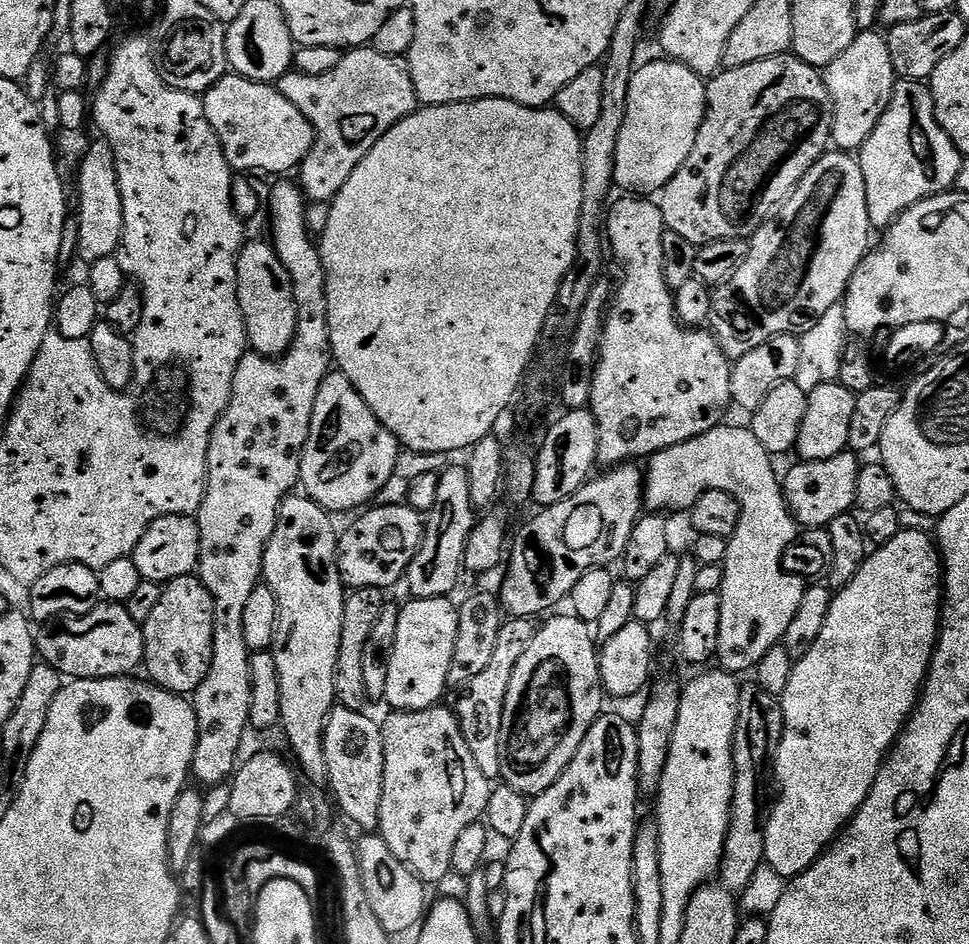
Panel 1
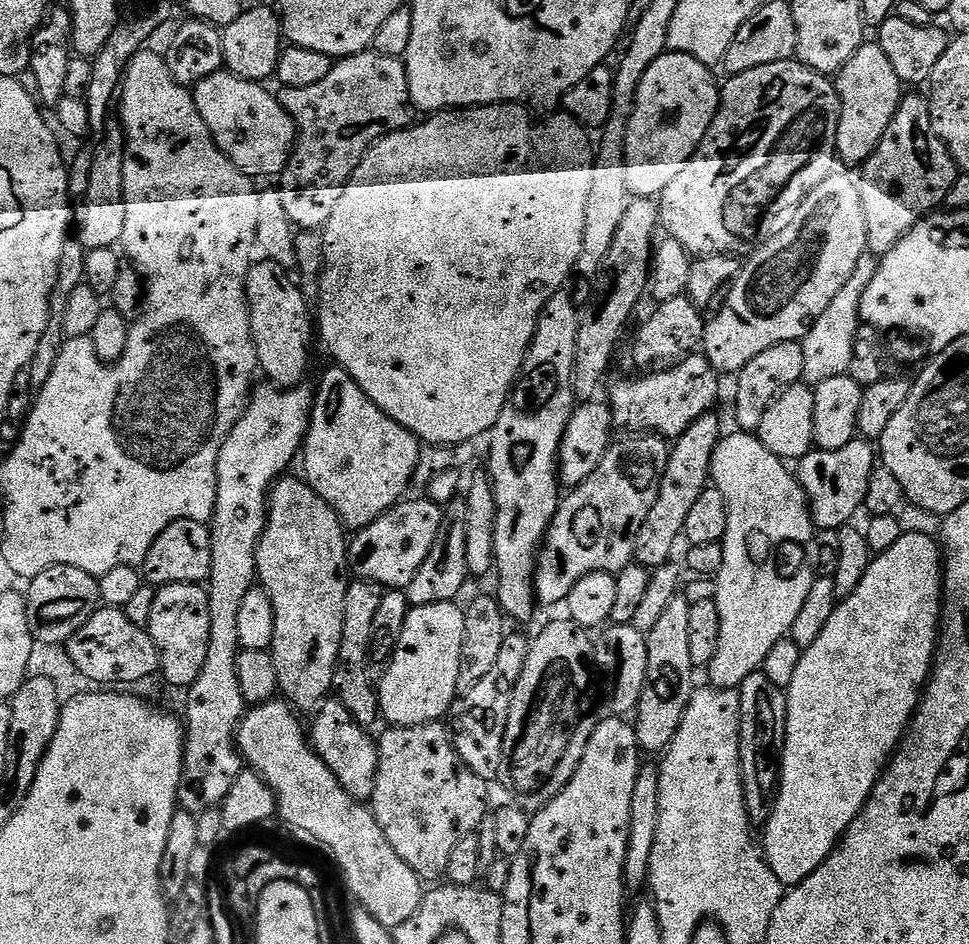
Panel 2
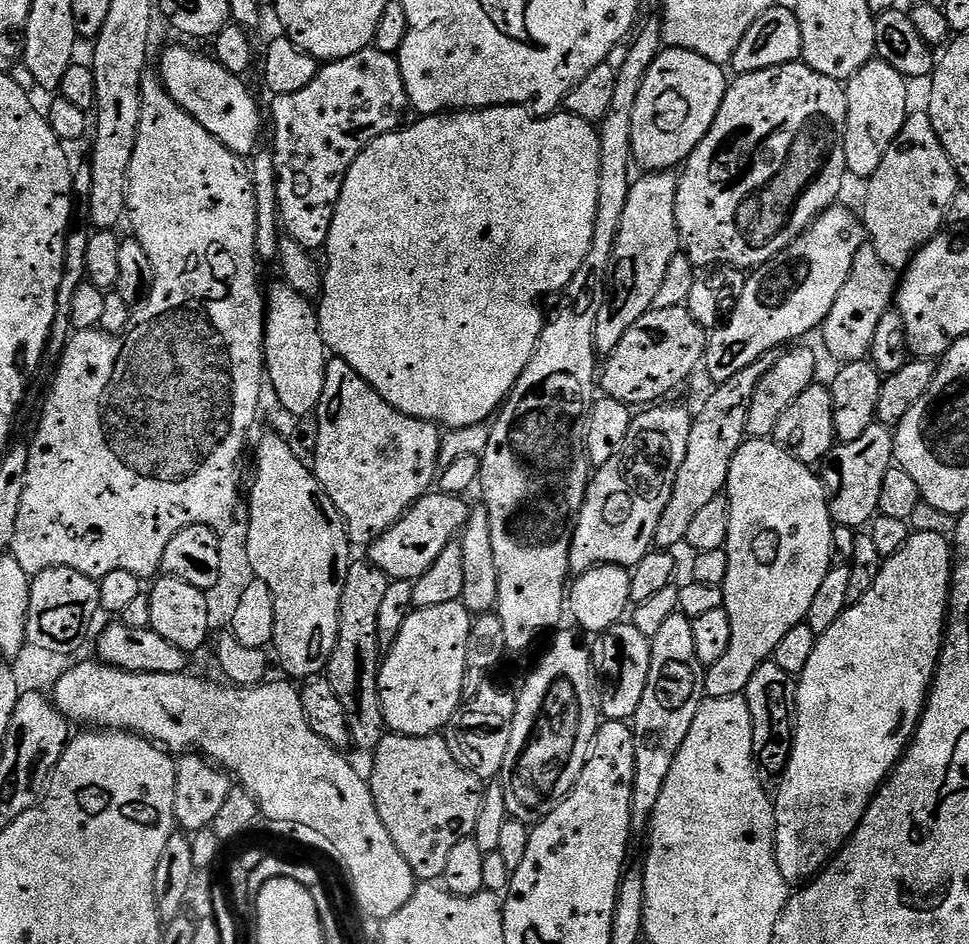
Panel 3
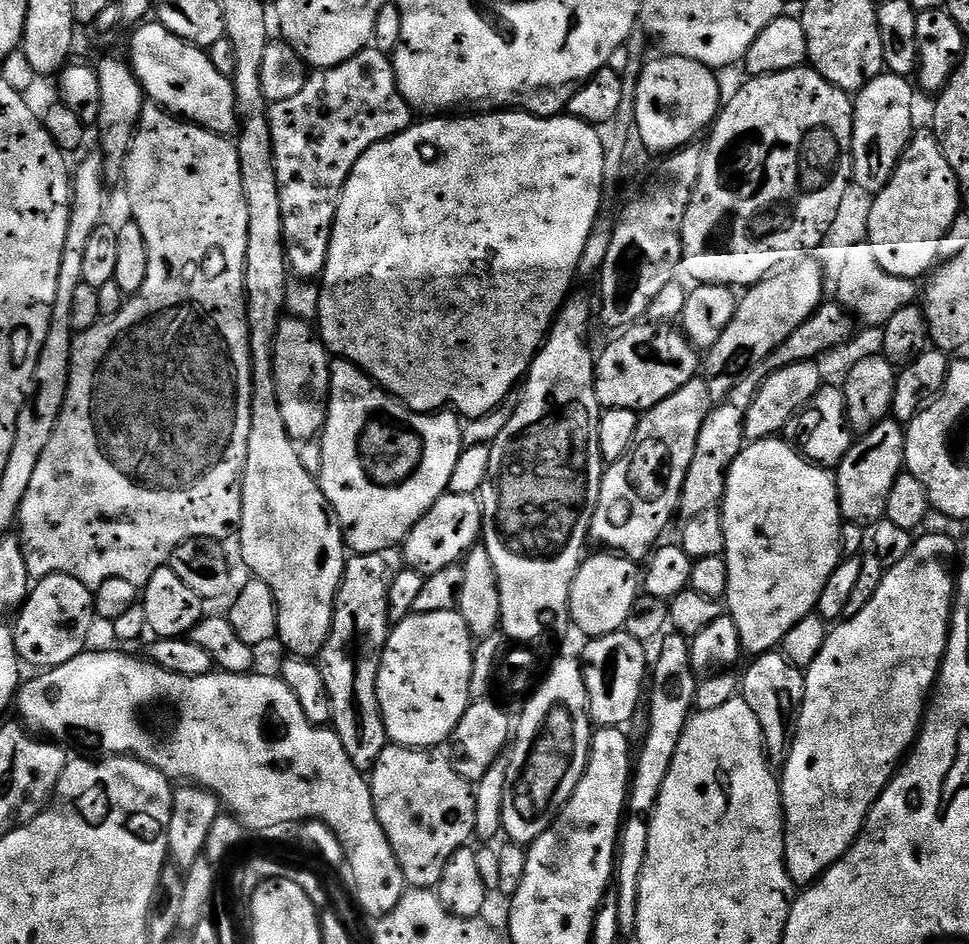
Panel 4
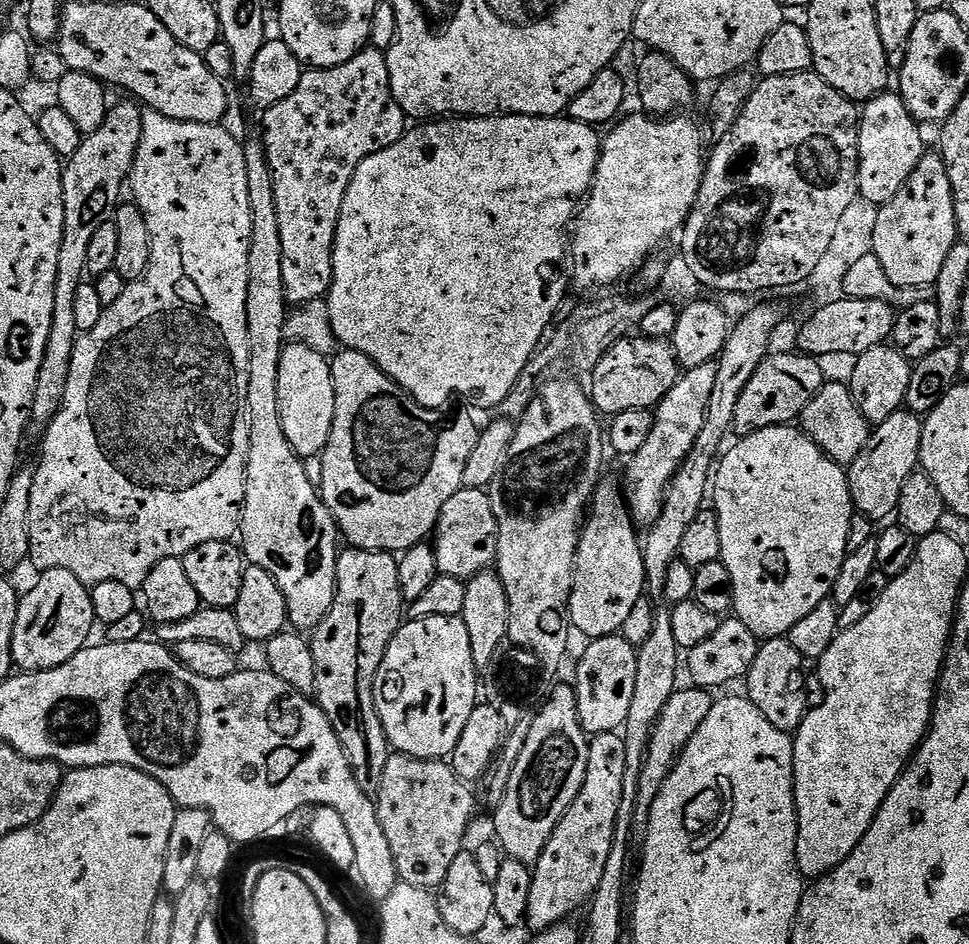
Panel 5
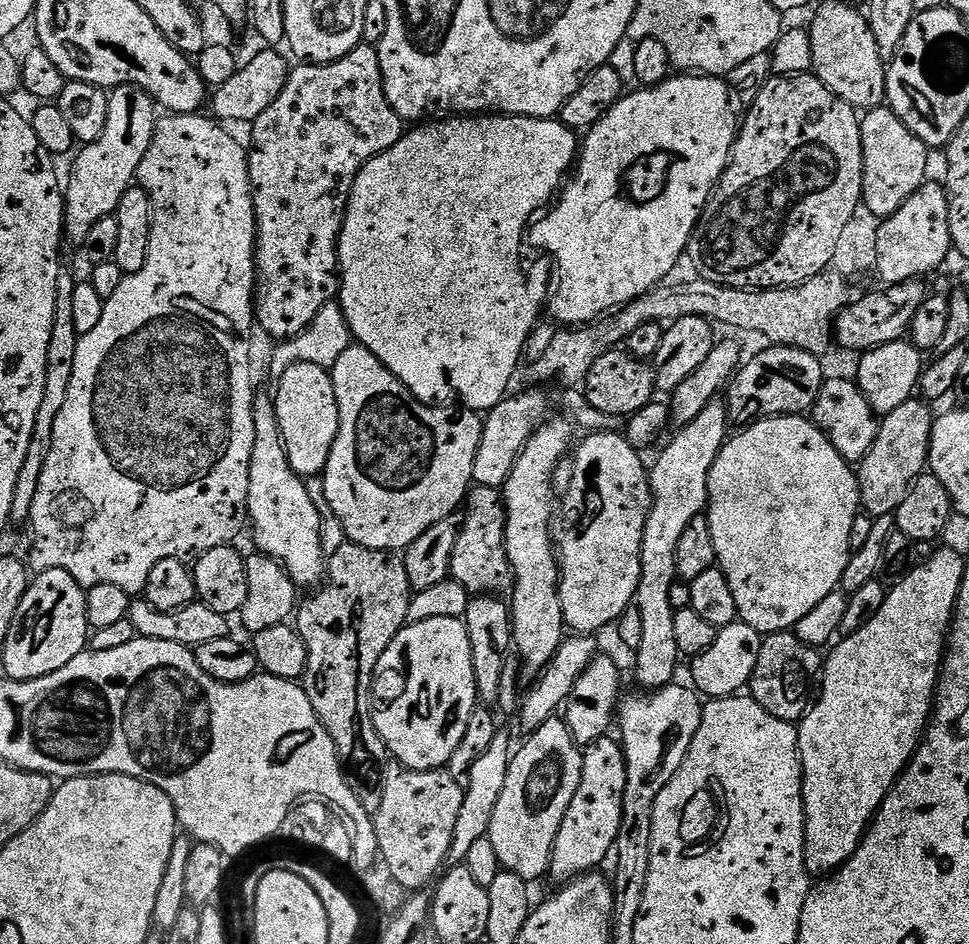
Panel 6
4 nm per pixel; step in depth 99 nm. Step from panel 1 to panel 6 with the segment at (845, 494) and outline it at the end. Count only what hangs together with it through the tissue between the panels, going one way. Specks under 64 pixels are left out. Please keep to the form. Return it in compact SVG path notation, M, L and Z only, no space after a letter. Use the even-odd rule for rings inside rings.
M913 398L880 420L878 438L874 438L870 454L858 465L860 502L867 515L875 518L896 513L912 483L925 475L934 423L934 412L927 407L931 408L923 399Z

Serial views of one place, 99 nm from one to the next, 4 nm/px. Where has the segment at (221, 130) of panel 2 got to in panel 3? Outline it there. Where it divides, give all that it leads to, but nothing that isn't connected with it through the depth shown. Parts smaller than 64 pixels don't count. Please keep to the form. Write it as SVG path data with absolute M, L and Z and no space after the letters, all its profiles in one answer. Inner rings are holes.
M168 48L160 56L160 80L176 105L184 108L186 114L196 119L211 136L218 138L218 142L225 144L236 156L251 157L257 151L256 143L260 140L260 108L255 98L248 93L247 86L240 81L243 79L235 72L227 72L219 60L208 56L199 56L188 48Z

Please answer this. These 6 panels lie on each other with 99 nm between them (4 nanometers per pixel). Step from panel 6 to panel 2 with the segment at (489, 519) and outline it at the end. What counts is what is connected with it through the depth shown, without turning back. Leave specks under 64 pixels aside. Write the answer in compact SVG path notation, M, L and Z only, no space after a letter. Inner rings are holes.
M404 498L400 503L384 512L370 526L359 529L351 537L348 545L348 566L353 577L361 580L369 580L375 584L380 584L385 590L406 590L410 582L414 582L414 574L426 562L426 554L434 546L438 538L438 530L444 521L444 508L427 498Z

